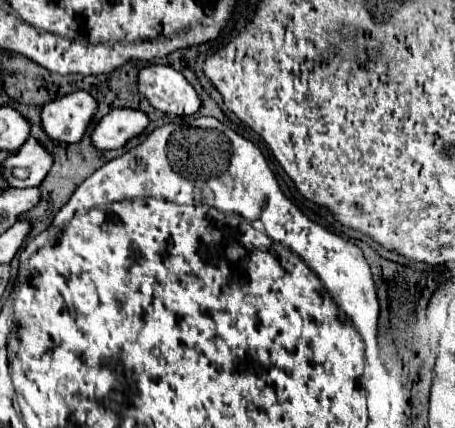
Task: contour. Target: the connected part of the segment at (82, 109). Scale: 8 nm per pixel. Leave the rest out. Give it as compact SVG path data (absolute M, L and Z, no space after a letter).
M72 92L46 104L40 112L40 124L52 142L74 144L84 136L94 114L96 100L88 92Z

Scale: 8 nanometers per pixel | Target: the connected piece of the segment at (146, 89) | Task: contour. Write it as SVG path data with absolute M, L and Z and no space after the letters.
M152 64L138 72L138 92L156 110L168 114L196 114L200 98L190 82L170 66Z

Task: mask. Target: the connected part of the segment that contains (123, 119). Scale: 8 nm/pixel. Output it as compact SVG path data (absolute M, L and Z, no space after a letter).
M120 108L120 110L108 112L94 126L90 140L92 140L92 146L96 150L104 152L104 150L124 146L130 138L142 134L146 126L148 126L148 116L144 112Z

